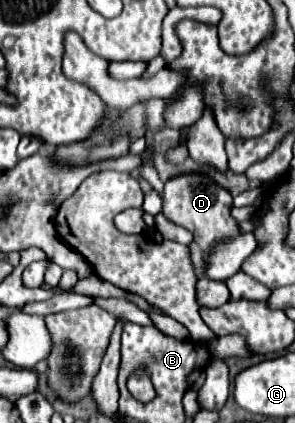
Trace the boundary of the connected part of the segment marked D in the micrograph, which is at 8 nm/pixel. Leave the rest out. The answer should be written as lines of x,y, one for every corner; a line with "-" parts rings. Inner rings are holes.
181,174
165,182
165,192
163,192
163,216
169,218
171,222
191,230
195,234
191,248
191,258
197,270
197,276
201,278
205,274
205,254
207,250
221,238
237,236
237,222
231,218
229,210
233,206
231,194
205,174

